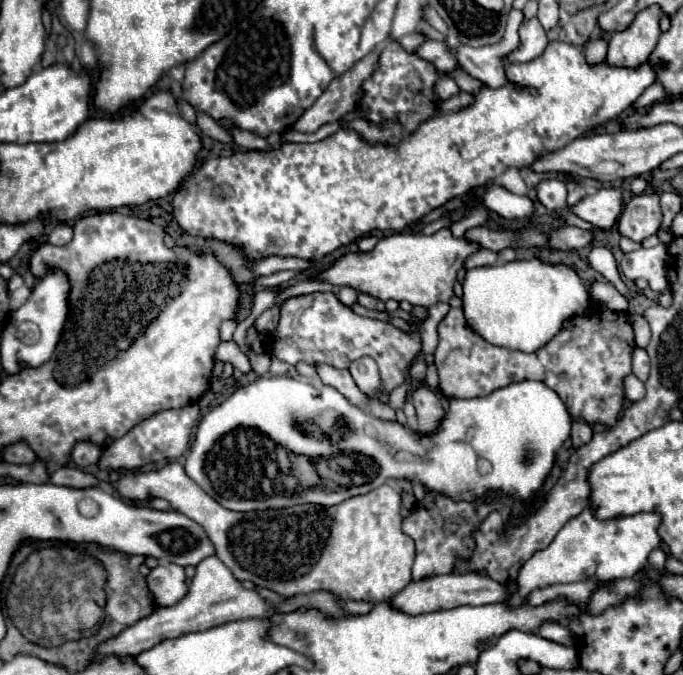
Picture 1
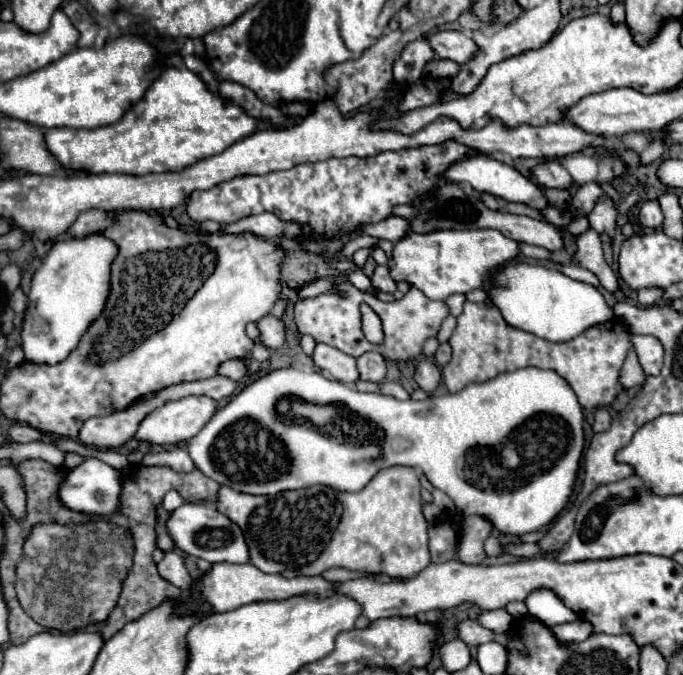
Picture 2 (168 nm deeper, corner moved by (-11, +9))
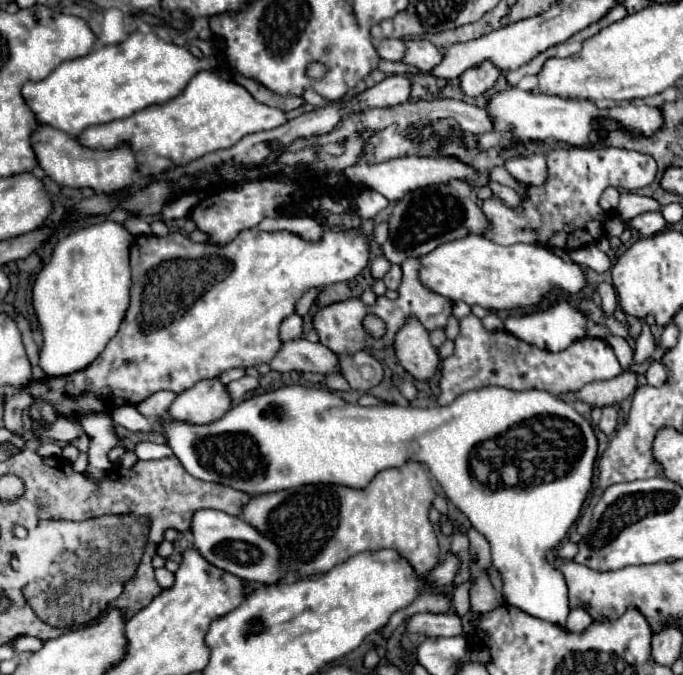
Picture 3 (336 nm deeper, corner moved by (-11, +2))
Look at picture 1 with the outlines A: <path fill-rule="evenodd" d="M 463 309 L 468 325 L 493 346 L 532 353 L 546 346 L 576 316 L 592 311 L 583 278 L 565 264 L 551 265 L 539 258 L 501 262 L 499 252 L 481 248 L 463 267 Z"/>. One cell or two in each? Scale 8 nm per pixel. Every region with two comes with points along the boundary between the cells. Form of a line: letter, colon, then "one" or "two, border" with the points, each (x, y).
A: two, border (500, 263), (471, 267), (464, 271)

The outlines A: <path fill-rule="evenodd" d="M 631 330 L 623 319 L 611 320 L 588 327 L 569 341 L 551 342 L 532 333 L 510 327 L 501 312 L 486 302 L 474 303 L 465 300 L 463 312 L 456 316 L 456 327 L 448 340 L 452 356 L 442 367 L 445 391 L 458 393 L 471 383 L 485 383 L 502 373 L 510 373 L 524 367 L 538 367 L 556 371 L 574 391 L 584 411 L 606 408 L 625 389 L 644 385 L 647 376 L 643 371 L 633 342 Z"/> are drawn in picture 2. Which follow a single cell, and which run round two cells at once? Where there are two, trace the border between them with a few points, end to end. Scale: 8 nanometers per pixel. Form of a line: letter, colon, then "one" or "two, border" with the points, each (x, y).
A: two, border (633, 350), (627, 353), (619, 372), (619, 381), (624, 388)

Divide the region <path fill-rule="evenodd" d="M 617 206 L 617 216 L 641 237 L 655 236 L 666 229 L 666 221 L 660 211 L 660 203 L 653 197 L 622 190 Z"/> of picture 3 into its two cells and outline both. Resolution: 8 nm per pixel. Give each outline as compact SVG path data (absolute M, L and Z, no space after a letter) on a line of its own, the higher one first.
M622 190L620 194L617 206L617 216L625 223L629 223L631 218L639 216L644 212L655 212L660 211L660 203L657 199L653 197L642 196L640 194L635 194L632 190Z
M661 211L644 212L631 218L627 226L630 229L638 231L641 237L655 236L659 232L664 231L666 221L663 219Z

